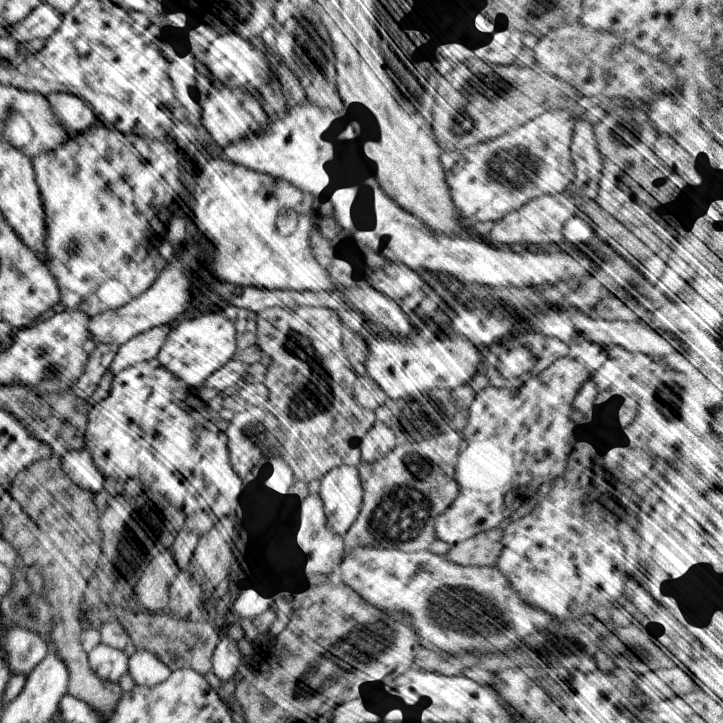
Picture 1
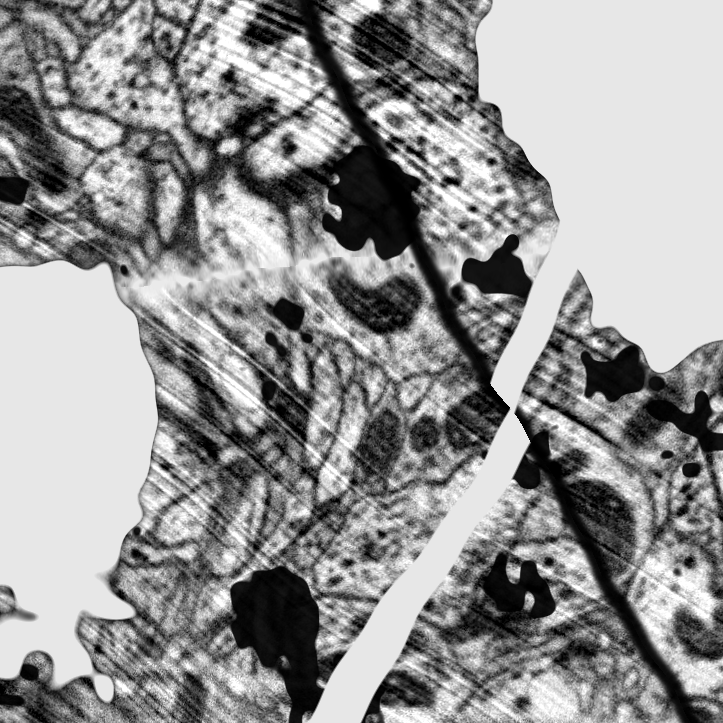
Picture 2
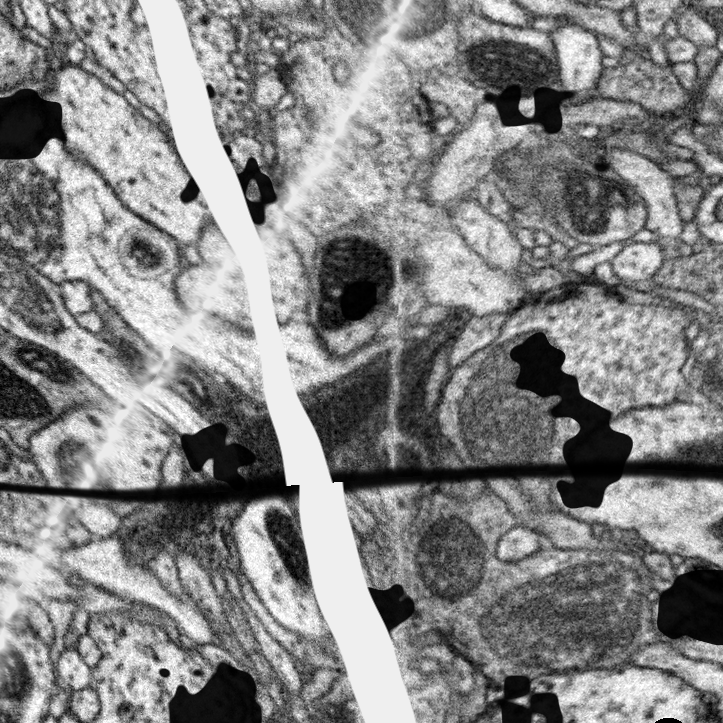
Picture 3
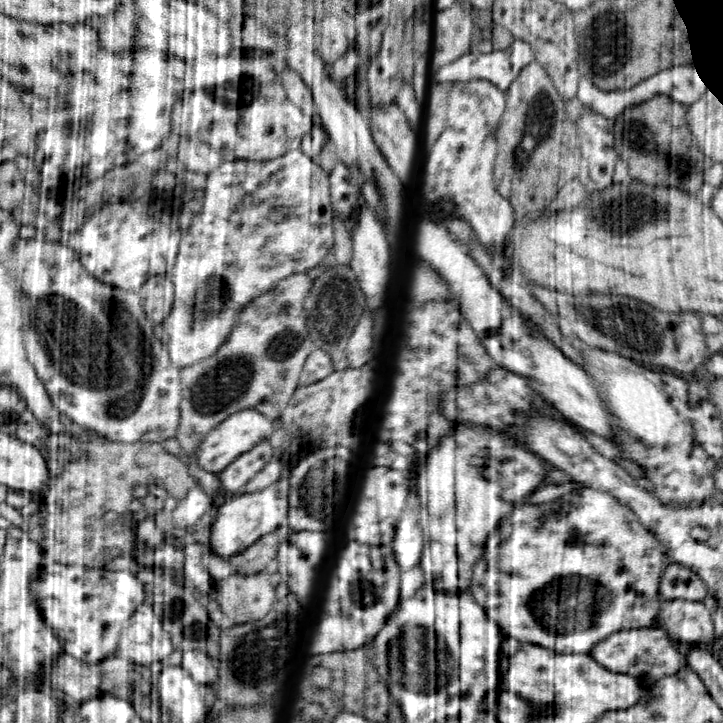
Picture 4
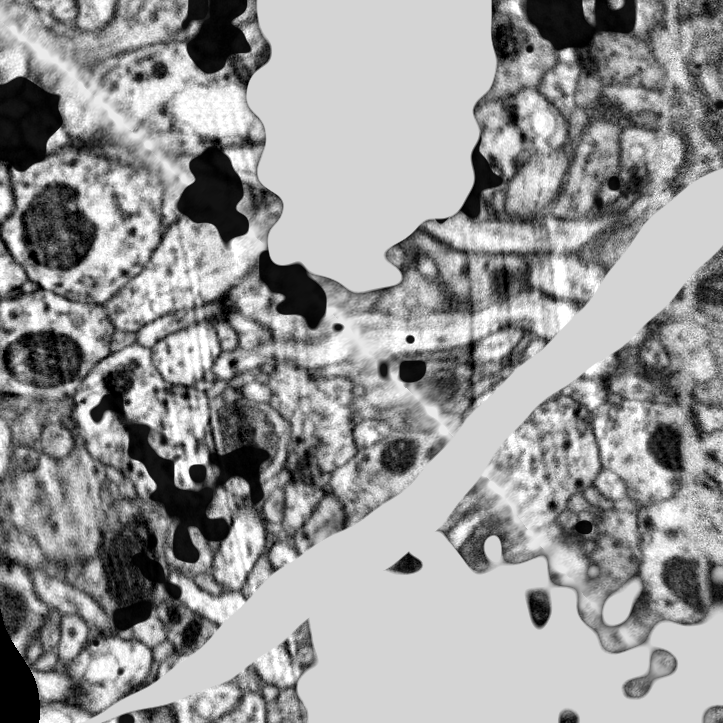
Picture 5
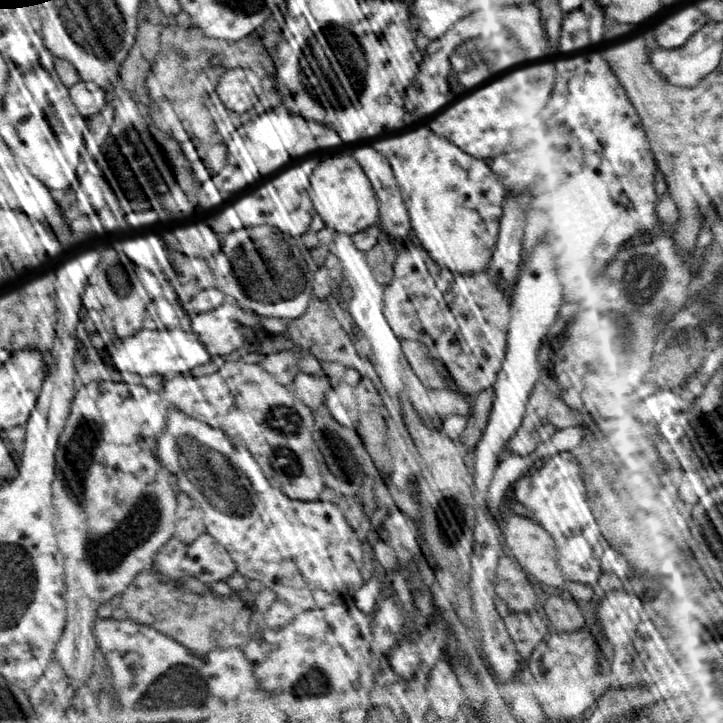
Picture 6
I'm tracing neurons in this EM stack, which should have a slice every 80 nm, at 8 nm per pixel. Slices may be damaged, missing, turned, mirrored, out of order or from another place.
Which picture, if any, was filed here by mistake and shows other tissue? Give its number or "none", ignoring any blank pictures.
3

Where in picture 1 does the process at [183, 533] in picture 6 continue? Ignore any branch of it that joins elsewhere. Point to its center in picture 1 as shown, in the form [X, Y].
[478, 551]

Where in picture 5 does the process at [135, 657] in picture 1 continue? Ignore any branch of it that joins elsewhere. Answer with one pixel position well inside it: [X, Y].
[197, 705]

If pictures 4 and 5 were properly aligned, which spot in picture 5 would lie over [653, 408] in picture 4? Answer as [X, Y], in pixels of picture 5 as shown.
[204, 99]

